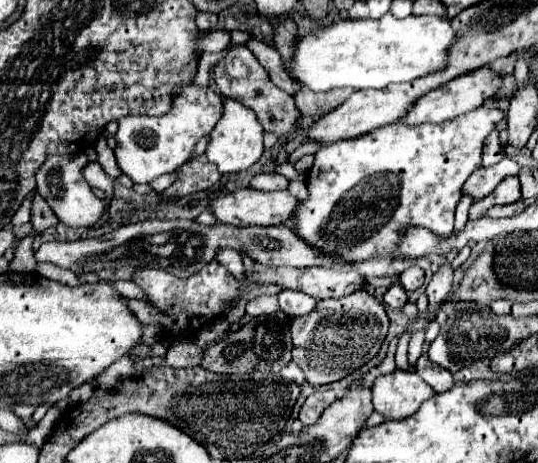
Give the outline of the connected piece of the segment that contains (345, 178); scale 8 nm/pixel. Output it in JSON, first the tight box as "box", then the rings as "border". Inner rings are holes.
{"box":[294,106,502,262],"border":[[[480,106],[442,124],[406,126],[406,122],[400,120],[394,122],[394,126],[374,130],[374,134],[362,134],[362,138],[322,146],[316,152],[310,174],[306,176],[310,196],[296,208],[294,232],[308,244],[328,254],[338,254],[342,262],[360,262],[372,256],[394,256],[398,234],[408,224],[424,226],[440,236],[450,236],[454,228],[454,208],[462,198],[462,186],[474,170],[482,168],[484,140],[502,118],[502,110]]]}

